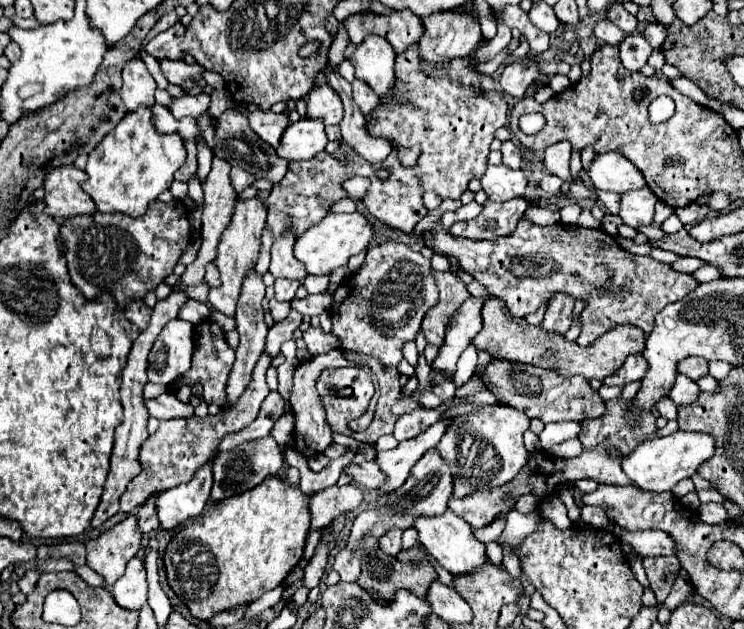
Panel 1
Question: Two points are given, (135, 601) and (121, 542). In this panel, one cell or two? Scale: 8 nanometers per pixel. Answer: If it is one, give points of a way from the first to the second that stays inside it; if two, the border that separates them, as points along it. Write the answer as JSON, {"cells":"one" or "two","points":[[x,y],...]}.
{"cells":"two","points":[[111,590],[114,583],[117,583],[117,580],[123,575],[130,559],[142,553]]}

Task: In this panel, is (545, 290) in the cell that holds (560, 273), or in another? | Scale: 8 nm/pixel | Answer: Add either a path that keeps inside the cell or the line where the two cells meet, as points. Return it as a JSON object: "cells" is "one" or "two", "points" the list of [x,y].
{"cells":"one","points":[[555,283]]}

